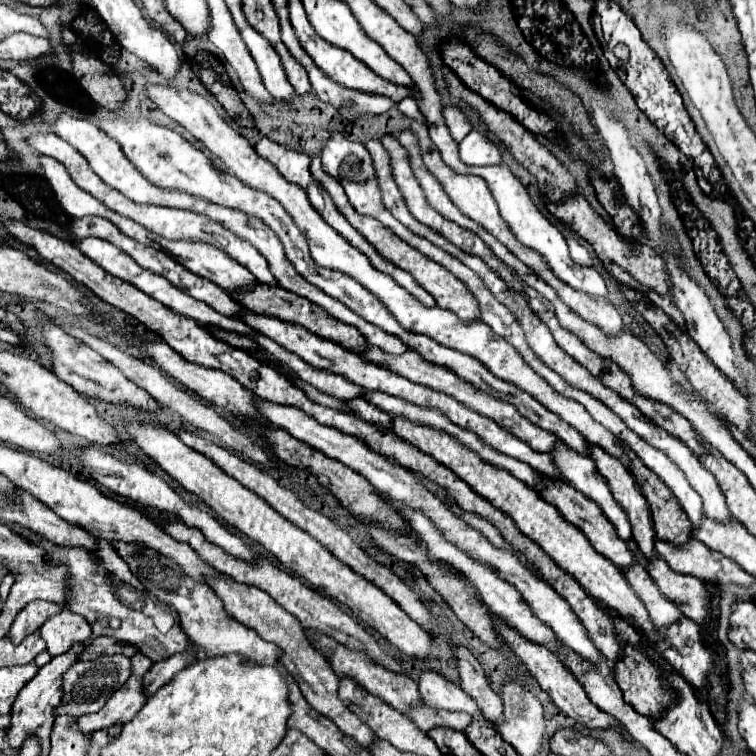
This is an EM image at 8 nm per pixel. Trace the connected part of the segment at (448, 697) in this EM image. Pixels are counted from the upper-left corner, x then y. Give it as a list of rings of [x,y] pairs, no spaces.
[[[422,672],[418,680],[418,690],[428,708],[468,712],[470,716],[480,712],[478,704],[458,684],[442,678],[436,672]]]

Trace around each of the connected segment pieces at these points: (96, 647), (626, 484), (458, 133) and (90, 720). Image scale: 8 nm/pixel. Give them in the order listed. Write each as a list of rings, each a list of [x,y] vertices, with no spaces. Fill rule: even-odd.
[[[100,636],[100,638],[94,638],[86,650],[80,654],[80,660],[96,660],[100,656],[123,654],[126,657],[131,658],[137,652],[137,648],[121,643],[117,640],[112,640],[108,636]]]
[[[592,446],[590,458],[594,458],[598,472],[608,480],[614,498],[626,510],[630,524],[632,524],[632,538],[638,544],[642,556],[652,562],[654,558],[658,558],[654,550],[656,536],[654,536],[652,514],[650,514],[648,502],[644,500],[644,494],[634,484],[636,482],[634,476],[616,458],[610,458],[602,448]]]
[[[448,106],[444,108],[444,120],[448,124],[448,130],[450,130],[450,136],[460,142],[468,132],[470,132],[470,124],[466,120],[466,116],[462,114],[462,110],[458,106]]]
[[[130,676],[128,682],[112,694],[112,698],[106,702],[106,706],[96,714],[84,714],[76,722],[84,734],[90,734],[100,728],[108,728],[118,722],[128,722],[140,708],[146,704],[148,696],[142,686],[140,676]]]

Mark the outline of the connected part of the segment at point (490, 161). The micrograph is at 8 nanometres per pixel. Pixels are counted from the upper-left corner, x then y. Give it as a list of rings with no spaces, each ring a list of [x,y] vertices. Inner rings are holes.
[[[470,132],[460,142],[460,160],[468,166],[494,166],[502,162],[496,142],[480,132]]]

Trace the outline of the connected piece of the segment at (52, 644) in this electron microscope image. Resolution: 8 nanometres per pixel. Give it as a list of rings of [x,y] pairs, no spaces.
[[[64,608],[56,616],[50,616],[40,626],[40,636],[46,640],[46,646],[48,646],[46,650],[52,656],[58,656],[58,654],[64,654],[72,644],[90,640],[92,630],[82,616],[76,616]]]

